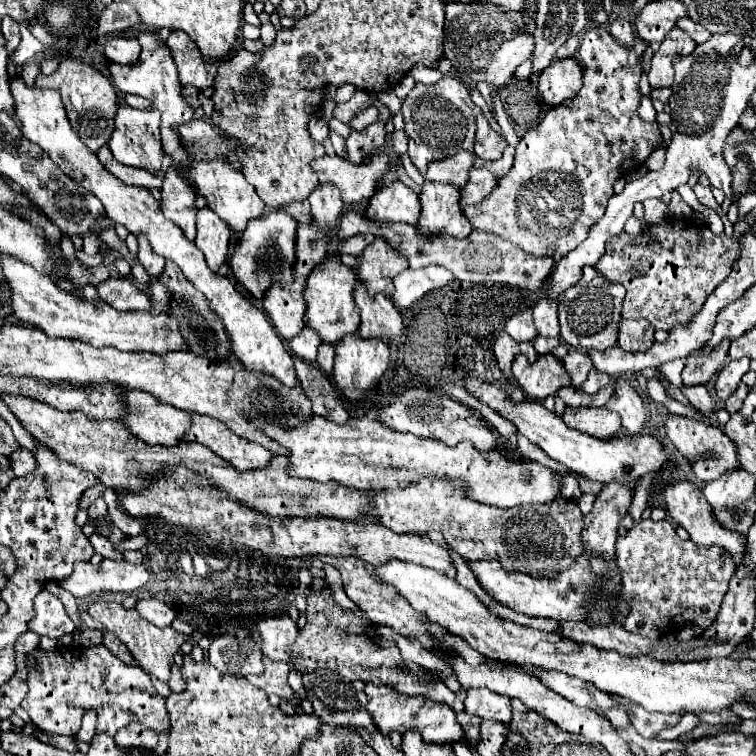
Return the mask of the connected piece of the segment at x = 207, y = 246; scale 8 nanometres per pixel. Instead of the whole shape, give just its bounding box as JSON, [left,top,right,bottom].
[196,207,230,271]

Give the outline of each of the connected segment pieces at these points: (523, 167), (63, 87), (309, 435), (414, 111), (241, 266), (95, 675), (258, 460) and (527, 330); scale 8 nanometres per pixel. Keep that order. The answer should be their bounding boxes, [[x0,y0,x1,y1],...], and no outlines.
[[464,27,662,257],[36,59,118,151],[264,417,562,509],[402,77,482,173],[230,209,296,299],[21,645,170,736],[184,413,272,471],[506,309,538,341]]

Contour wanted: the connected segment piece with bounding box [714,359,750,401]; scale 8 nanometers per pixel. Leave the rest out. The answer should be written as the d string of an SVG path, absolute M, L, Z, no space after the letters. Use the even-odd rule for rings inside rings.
M740 359L740 361L730 361L716 377L716 399L718 401L726 401L738 387L738 383L742 381L742 375L748 371L748 363L750 359Z

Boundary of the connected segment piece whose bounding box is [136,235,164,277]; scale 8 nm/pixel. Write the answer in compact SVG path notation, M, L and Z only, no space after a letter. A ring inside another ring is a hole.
M136 235L136 239L138 239L138 259L140 259L140 263L144 265L144 269L146 269L150 275L158 277L158 275L162 273L162 269L164 269L164 259L158 257L158 255L150 249L150 243L146 241L146 237Z

